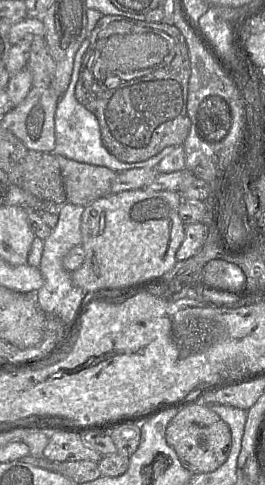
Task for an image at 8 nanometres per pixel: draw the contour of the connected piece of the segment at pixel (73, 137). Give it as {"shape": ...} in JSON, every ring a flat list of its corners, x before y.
{"shape":[[86,36,81,46,77,50,74,61,71,79,65,93,59,98,54,116,55,125,55,147,54,155,61,155,71,160,106,167,114,172,123,172,134,168,154,168,167,156,176,146,169,146,148,160,136,163,126,163,118,160,104,147,101,140,100,126,93,113,82,106,75,97,75,87,78,81,80,67,83,57,88,50,90,37]]}

